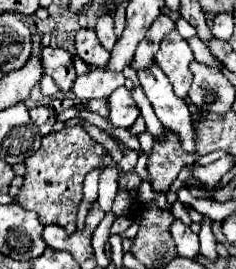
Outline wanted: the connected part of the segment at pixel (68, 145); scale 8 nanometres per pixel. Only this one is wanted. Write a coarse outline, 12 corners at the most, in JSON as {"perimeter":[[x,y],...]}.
{"perimeter":[[79,128],[43,136],[17,202],[75,232],[105,150]]}

